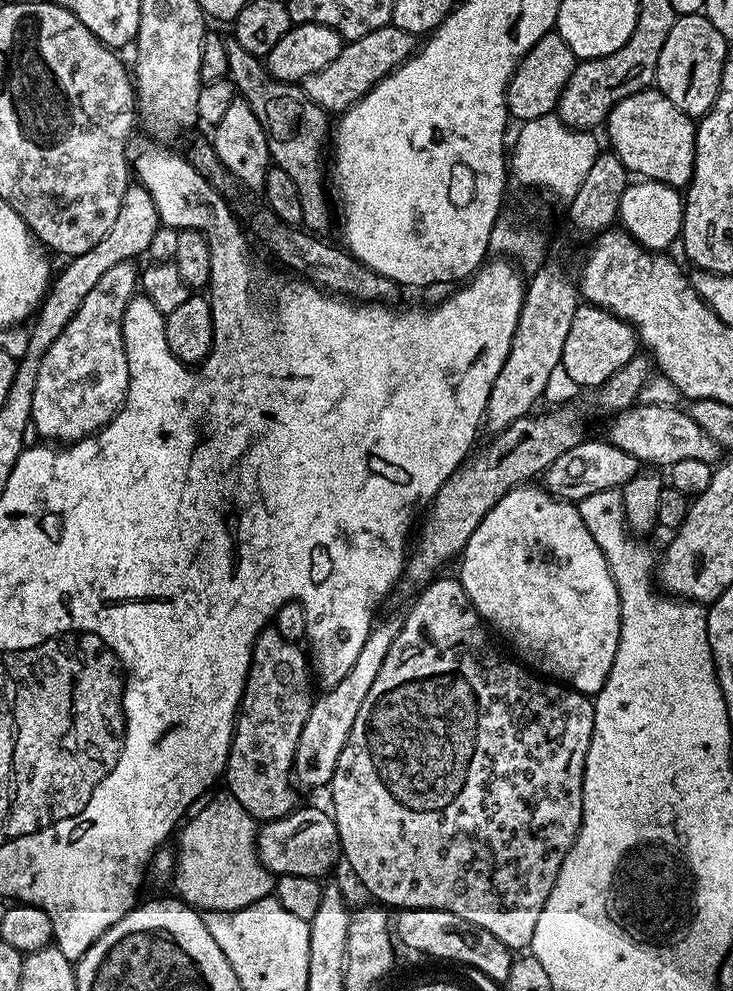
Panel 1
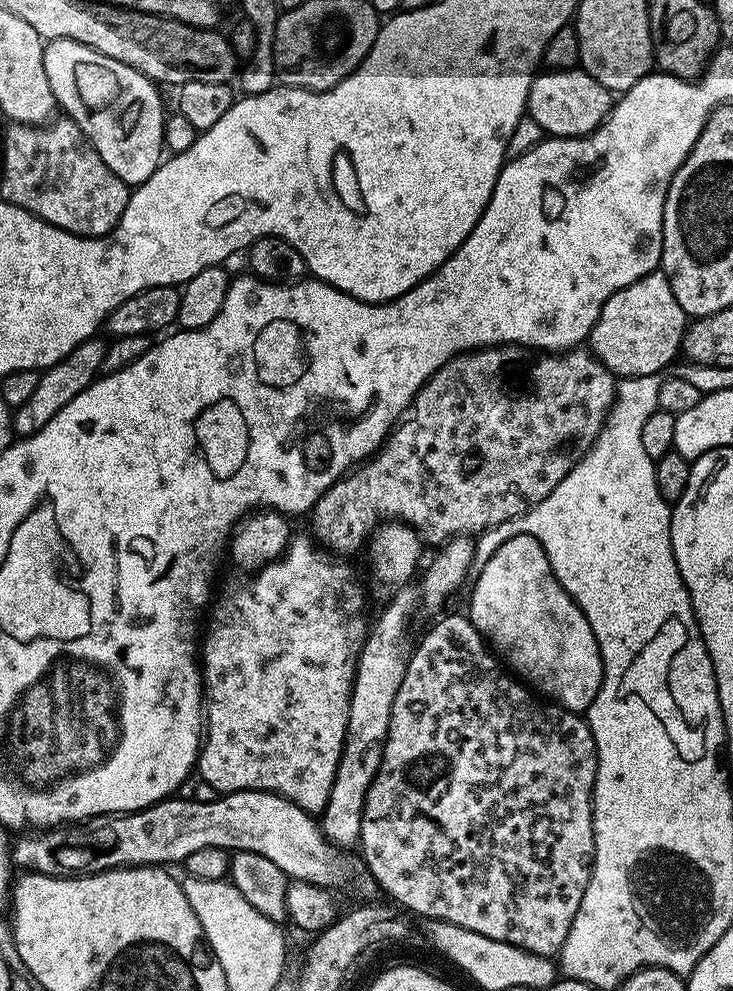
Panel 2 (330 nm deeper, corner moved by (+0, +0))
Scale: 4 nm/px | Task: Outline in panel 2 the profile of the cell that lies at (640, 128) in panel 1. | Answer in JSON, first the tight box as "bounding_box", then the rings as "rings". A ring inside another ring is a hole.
{"bounding_box":[526,67,614,137],"rings":[[[583,67],[542,72],[533,75],[526,112],[549,137],[588,136],[608,116],[614,103],[613,93]]]}

